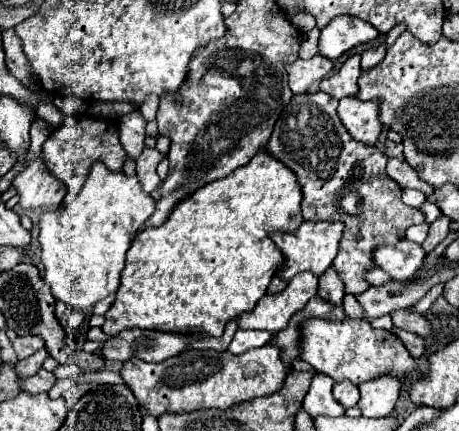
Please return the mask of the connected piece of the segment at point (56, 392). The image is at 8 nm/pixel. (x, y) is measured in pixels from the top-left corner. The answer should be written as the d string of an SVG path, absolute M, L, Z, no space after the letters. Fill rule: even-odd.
M66 378L66 380L56 380L54 388L52 388L48 394L50 394L50 398L60 398L60 396L64 396L72 386L74 386L74 380L70 380L70 378Z

